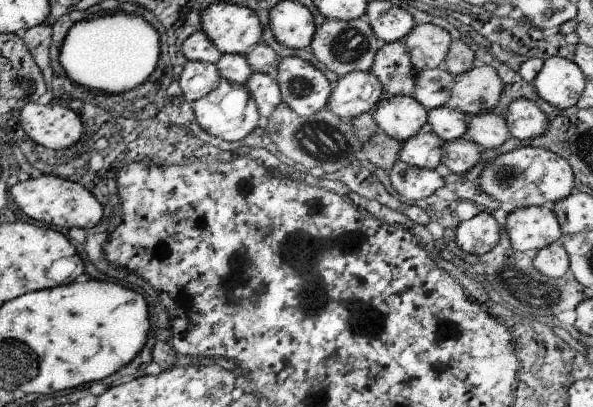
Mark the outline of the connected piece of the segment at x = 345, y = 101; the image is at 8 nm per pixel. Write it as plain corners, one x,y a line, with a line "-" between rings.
353,71
340,76
332,88
327,108
348,121
371,112
384,92
377,77
369,71

